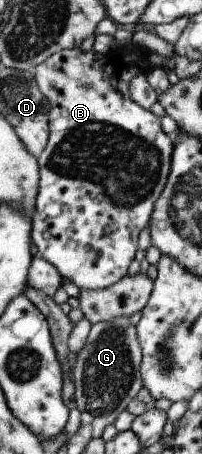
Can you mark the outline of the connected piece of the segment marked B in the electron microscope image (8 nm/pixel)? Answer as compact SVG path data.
M81 47L60 51L52 55L45 63L34 68L33 73L40 90L50 101L49 113L52 128L48 146L38 159L40 163L40 190L36 199L36 212L33 219L33 243L38 249L38 255L53 263L64 279L72 282L79 290L111 287L129 273L129 267L135 259L135 253L140 248L141 232L152 221L157 200L168 185L169 176L172 174L173 154L176 149L175 139L164 130L160 117L132 99L129 83L121 75L107 71L107 67L103 63L103 54L99 54L97 51L91 49L85 52Z

